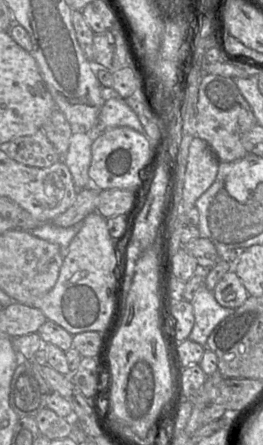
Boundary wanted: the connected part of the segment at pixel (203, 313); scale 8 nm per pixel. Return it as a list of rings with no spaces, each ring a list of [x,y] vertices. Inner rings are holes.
[[[204,282],[196,291],[191,304],[195,321],[188,338],[206,348],[211,332],[222,320],[232,315],[235,309],[219,305],[213,292],[206,288]]]

